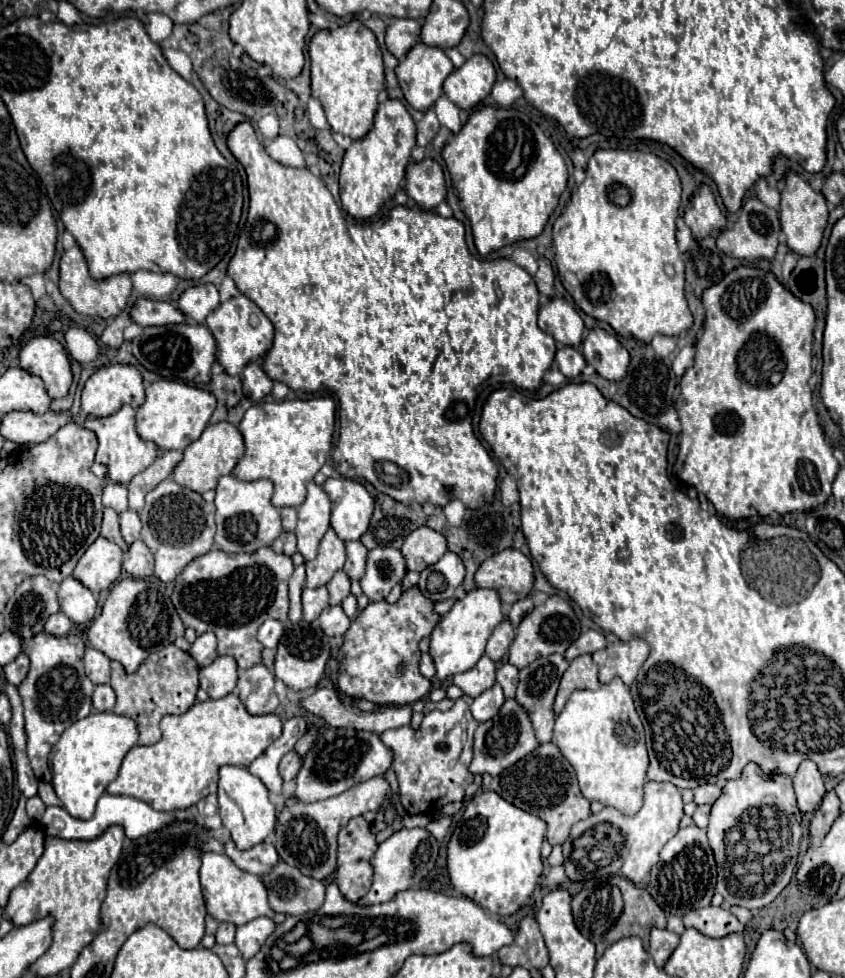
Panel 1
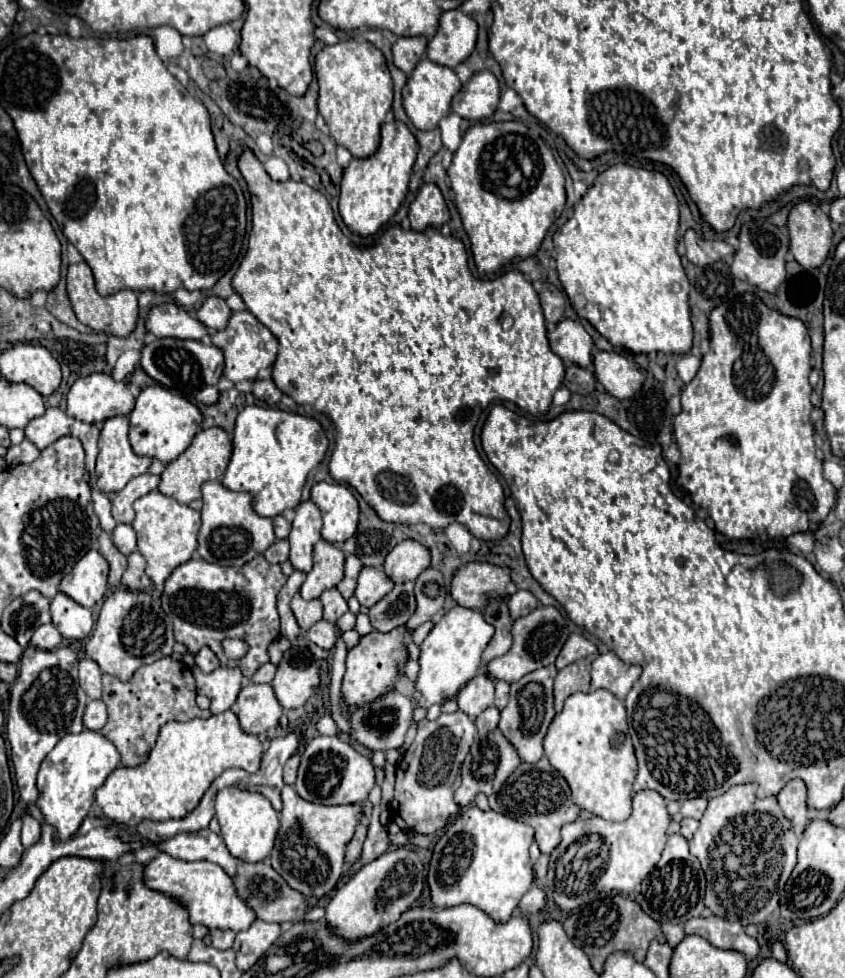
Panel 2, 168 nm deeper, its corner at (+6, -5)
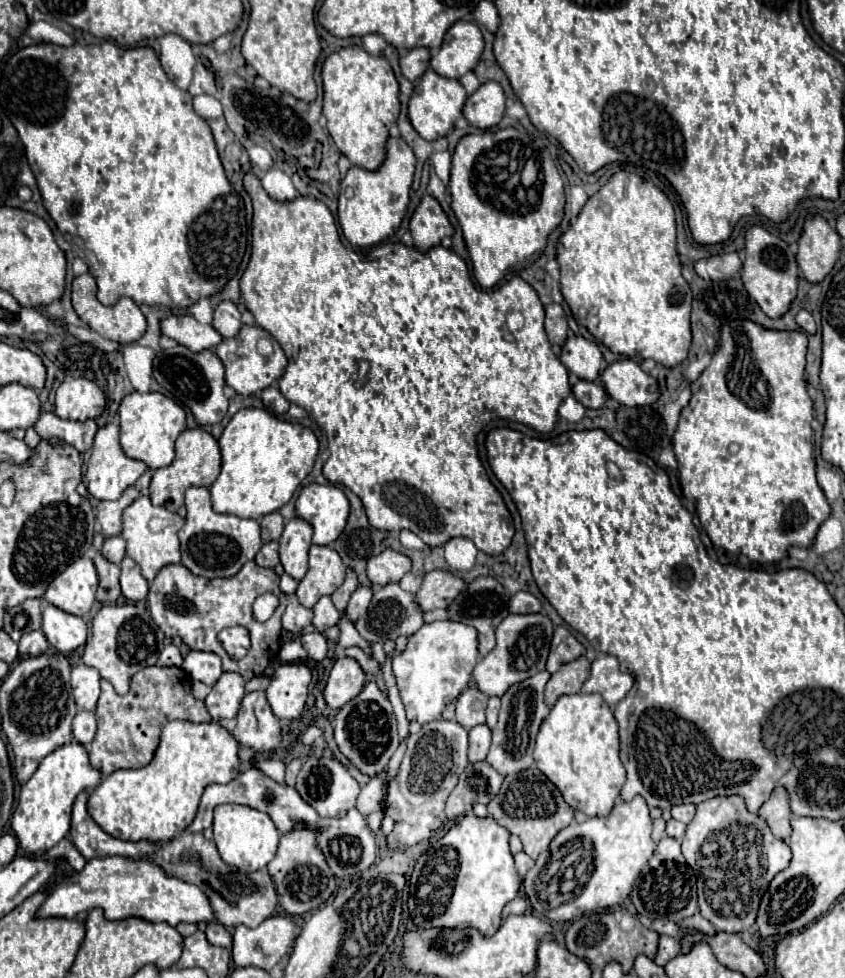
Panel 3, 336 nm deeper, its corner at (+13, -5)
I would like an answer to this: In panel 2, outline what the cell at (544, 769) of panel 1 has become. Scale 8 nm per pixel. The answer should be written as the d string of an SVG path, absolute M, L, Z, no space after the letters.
M546 756L534 764L522 762L518 770L502 784L502 790L498 790L498 794L490 794L488 800L492 810L530 824L536 830L536 842L542 854L550 854L560 844L560 828L568 822L574 822L580 814L580 808L570 802L570 786Z

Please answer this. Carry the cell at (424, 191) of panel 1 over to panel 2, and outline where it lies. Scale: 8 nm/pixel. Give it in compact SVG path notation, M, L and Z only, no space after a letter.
M426 182L420 192L416 194L414 202L410 204L410 226L414 230L424 230L428 226L436 226L436 224L444 224L448 222L450 214L444 202L444 196L440 192L440 188L434 182Z

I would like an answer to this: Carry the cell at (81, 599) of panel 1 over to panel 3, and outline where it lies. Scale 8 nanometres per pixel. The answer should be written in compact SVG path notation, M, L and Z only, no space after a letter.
M55 606L43 610L43 634L59 652L73 652L87 640L87 624L83 618L67 614Z

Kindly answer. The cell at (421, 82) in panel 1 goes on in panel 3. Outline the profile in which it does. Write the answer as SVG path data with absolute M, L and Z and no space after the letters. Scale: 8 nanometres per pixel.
M431 68L419 78L419 82L415 84L413 96L409 100L409 118L411 124L415 126L415 130L419 132L421 138L425 140L435 140L435 138L443 138L449 134L449 130L455 126L457 118L463 114L463 104L467 100L467 92L461 86L459 80L451 80L451 78L443 78L439 74L435 74Z

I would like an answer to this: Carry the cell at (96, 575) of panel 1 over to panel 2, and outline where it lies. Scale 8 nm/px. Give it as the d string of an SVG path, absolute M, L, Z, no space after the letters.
M90 550L84 554L70 574L66 574L60 582L60 592L68 594L78 604L90 608L100 598L104 598L108 590L108 562L98 554L98 550Z

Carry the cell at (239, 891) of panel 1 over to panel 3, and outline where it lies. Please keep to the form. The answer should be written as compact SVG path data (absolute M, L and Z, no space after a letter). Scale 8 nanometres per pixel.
M123 856L91 858L81 872L55 874L43 888L45 902L37 910L37 918L67 918L75 920L93 908L101 908L107 920L143 918L147 922L167 922L177 926L179 922L209 922L213 910L207 896L193 884L167 876L161 868L147 860L131 860Z

